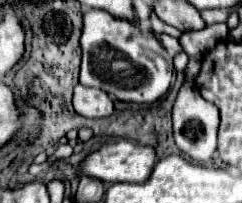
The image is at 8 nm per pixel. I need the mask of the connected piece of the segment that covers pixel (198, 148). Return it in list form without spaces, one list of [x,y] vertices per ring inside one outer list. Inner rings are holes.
[[[183,84],[171,114],[173,114],[173,138],[177,148],[187,156],[191,156],[195,162],[213,162],[213,156],[217,152],[217,126],[219,126],[217,108],[211,102],[203,100],[195,86]]]

